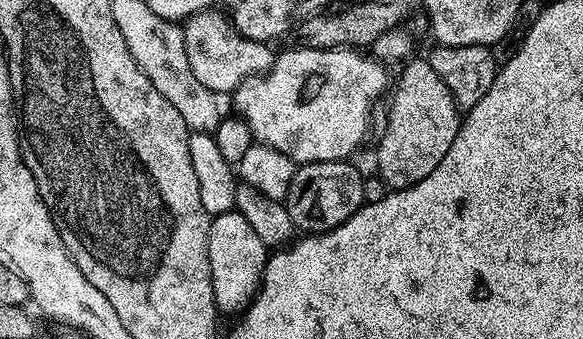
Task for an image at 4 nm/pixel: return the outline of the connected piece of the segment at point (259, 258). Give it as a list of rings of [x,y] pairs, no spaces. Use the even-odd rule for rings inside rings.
[[[230,211],[211,217],[209,226],[209,270],[213,274],[215,307],[220,313],[239,312],[250,305],[259,293],[263,272],[267,269],[269,249],[257,238],[257,230],[245,222],[240,212]]]

